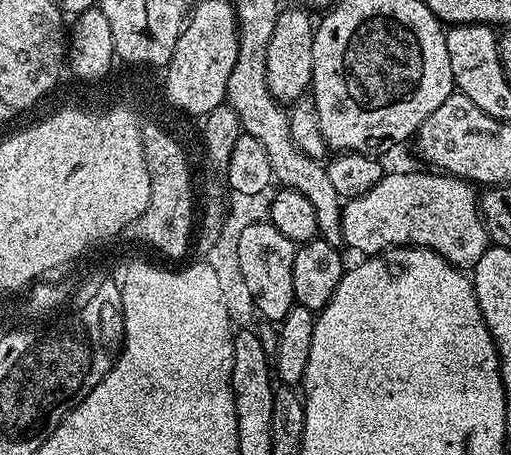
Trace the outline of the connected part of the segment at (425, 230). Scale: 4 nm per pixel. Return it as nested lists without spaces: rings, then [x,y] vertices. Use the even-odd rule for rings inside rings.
[[[396,171],[393,173],[386,173],[382,177],[382,181],[378,181],[378,185],[374,185],[374,189],[370,189],[362,197],[357,199],[347,200],[343,204],[340,220],[342,221],[342,233],[344,234],[344,243],[347,246],[352,246],[354,250],[361,251],[361,256],[367,257],[369,255],[379,255],[381,251],[389,247],[402,247],[411,245],[414,247],[425,247],[434,253],[438,253],[446,262],[453,263],[454,266],[461,269],[475,268],[477,261],[482,257],[482,253],[489,247],[490,240],[488,231],[484,227],[484,220],[480,218],[480,205],[478,202],[478,191],[473,184],[469,183],[467,179],[457,179],[455,175],[447,173],[432,173],[436,175],[427,175],[424,171]]]

